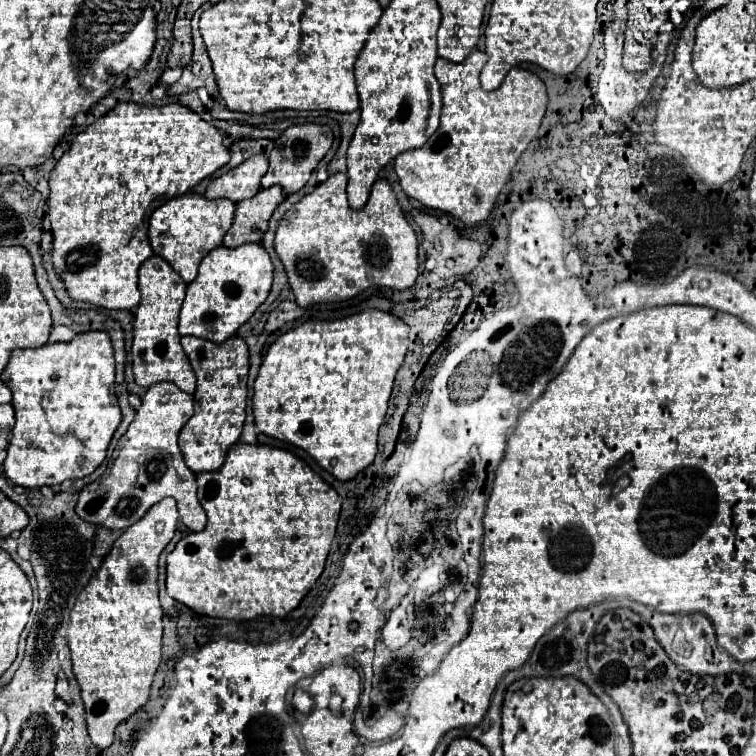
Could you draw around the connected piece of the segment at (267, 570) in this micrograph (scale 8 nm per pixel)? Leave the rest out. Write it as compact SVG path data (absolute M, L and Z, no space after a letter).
M235 443L229 449L227 459L221 469L211 471L211 473L197 473L197 487L199 487L197 497L207 513L207 527L201 533L189 533L187 537L183 537L175 545L175 549L169 553L169 557L167 557L167 593L175 601L187 605L189 609L203 613L203 615L211 615L211 617L225 617L225 619L237 619L237 621L255 619L259 615L285 617L289 611L293 611L299 605L299 601L305 597L305 593L315 585L315 581L323 573L325 559L328 557L331 541L335 537L337 519L339 519L339 511L341 511L341 497L337 495L337 491L331 485L327 485L305 461L297 459L293 453L271 447L271 445L249 445L249 443Z

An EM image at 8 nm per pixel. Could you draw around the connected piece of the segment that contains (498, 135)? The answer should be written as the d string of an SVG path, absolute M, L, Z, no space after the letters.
M473 51L461 63L451 63L441 57L437 59L435 75L443 91L441 125L423 147L405 151L395 159L395 171L399 175L399 183L409 197L417 199L425 207L451 213L453 217L461 219L467 225L481 223L483 219L489 217L495 199L501 193L503 185L507 183L507 177L511 175L511 169L515 167L519 155L535 139L547 107L545 83L535 73L521 67L513 67L499 89L491 93L483 91L479 85L479 74L484 63L487 63L487 55L483 51Z

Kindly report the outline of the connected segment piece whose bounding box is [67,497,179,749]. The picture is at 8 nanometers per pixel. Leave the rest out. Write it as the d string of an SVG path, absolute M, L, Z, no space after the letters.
M165 497L155 503L143 519L127 527L123 535L113 543L109 555L103 559L101 567L89 579L87 587L79 593L69 619L69 649L73 661L73 673L81 687L81 697L85 703L87 729L93 745L105 749L113 743L115 727L143 707L149 699L149 689L153 675L161 663L161 637L163 637L163 609L157 597L157 563L165 545L173 539L177 525L175 499Z

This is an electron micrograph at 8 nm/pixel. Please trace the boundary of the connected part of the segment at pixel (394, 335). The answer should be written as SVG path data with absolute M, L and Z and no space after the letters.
M379 309L293 327L277 337L261 363L253 385L255 427L305 449L339 481L353 479L375 459L377 431L407 347L409 327Z

